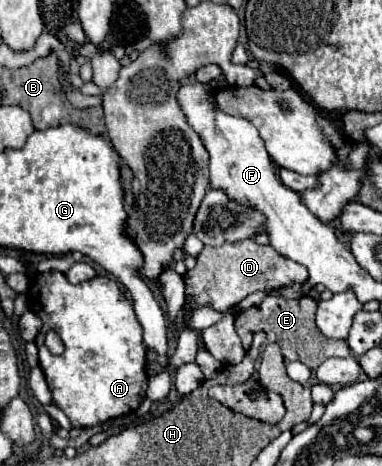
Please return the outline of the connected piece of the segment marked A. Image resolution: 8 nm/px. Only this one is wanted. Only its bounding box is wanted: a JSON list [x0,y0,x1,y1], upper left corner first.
[28,272,148,428]

